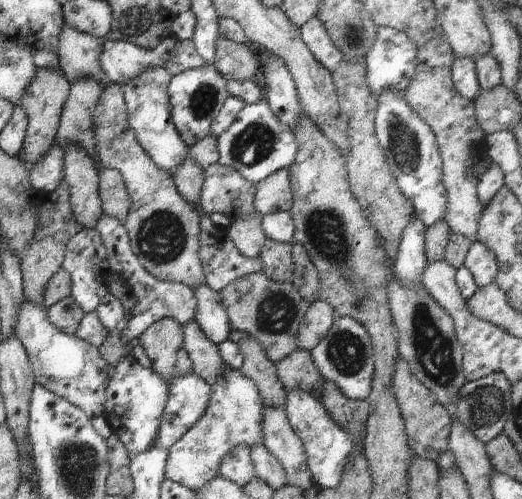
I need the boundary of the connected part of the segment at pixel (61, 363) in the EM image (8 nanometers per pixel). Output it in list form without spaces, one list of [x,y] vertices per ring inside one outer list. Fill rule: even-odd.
[[[24,301],[16,323],[16,336],[21,340],[29,358],[31,369],[36,383],[45,386],[50,392],[56,393],[60,398],[66,399],[71,405],[78,407],[87,414],[89,419],[104,415],[104,403],[106,402],[106,387],[111,378],[110,363],[100,354],[98,347],[83,341],[75,334],[68,334],[58,330],[48,318],[47,309],[41,305]]]

